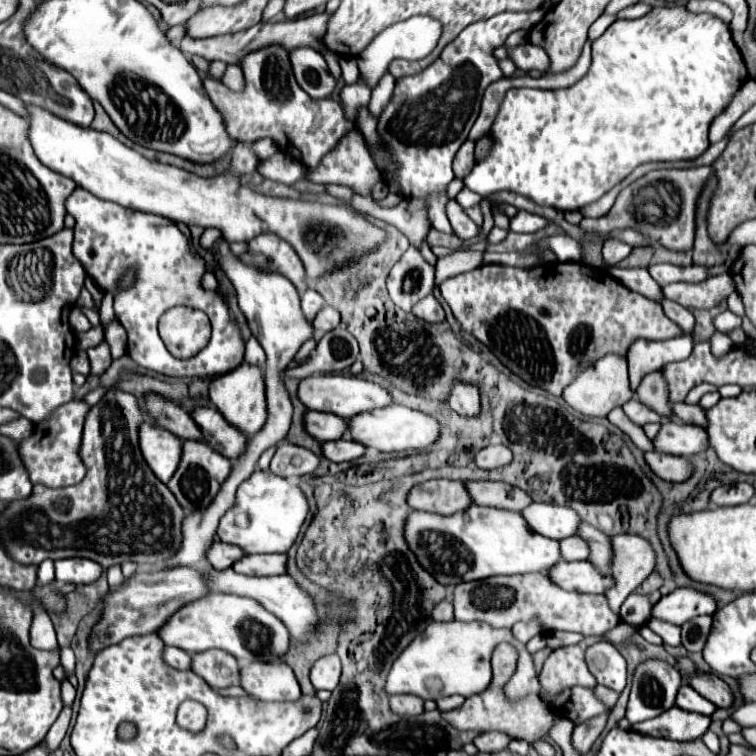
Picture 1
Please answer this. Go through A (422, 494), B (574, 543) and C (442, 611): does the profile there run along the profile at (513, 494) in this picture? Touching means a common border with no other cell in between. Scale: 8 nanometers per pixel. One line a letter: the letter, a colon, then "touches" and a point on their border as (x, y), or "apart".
A: touches (468, 492)
B: apart
C: apart

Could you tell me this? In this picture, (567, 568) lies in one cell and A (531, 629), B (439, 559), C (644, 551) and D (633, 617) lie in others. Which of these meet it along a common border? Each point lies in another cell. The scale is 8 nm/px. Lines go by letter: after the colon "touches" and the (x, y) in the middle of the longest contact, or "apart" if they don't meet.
A: apart
B: touches (553, 566)
C: touches (613, 581)
D: apart

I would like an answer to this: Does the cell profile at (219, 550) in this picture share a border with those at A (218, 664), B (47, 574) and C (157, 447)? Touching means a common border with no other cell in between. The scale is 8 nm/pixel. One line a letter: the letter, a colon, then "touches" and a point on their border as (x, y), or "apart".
A: apart
B: apart
C: apart

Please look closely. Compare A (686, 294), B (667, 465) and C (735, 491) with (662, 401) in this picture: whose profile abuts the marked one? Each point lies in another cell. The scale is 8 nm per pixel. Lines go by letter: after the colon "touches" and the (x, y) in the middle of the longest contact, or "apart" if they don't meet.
A: apart
B: apart
C: apart

